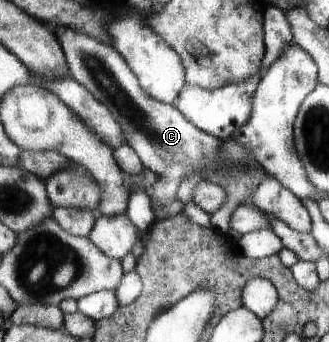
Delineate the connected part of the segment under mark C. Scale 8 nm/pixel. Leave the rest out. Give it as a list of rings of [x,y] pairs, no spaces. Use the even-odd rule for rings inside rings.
[[[44,22],[62,47],[70,66],[71,76],[82,86],[87,87],[98,102],[113,114],[119,122],[127,144],[136,152],[144,167],[158,176],[158,181],[150,188],[151,204],[154,207],[167,207],[172,204],[180,182],[193,170],[207,166],[212,179],[208,182],[222,186],[227,192],[227,200],[214,214],[211,214],[212,226],[223,235],[229,234],[230,225],[225,223],[231,212],[266,178],[272,177],[262,169],[242,171],[241,169],[222,169],[219,166],[221,140],[198,130],[184,115],[171,104],[152,98],[143,88],[125,58],[110,44],[81,33],[72,27],[55,27]]]

